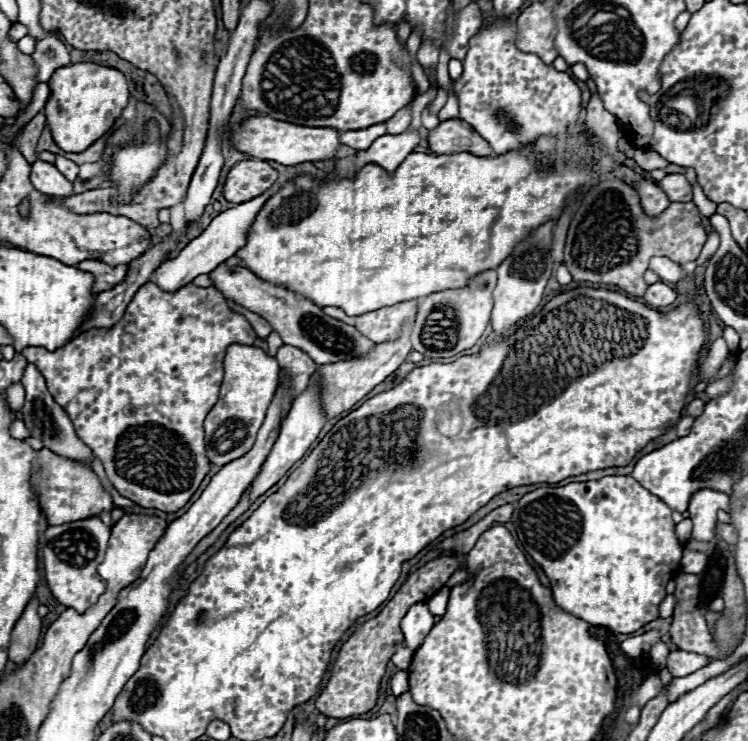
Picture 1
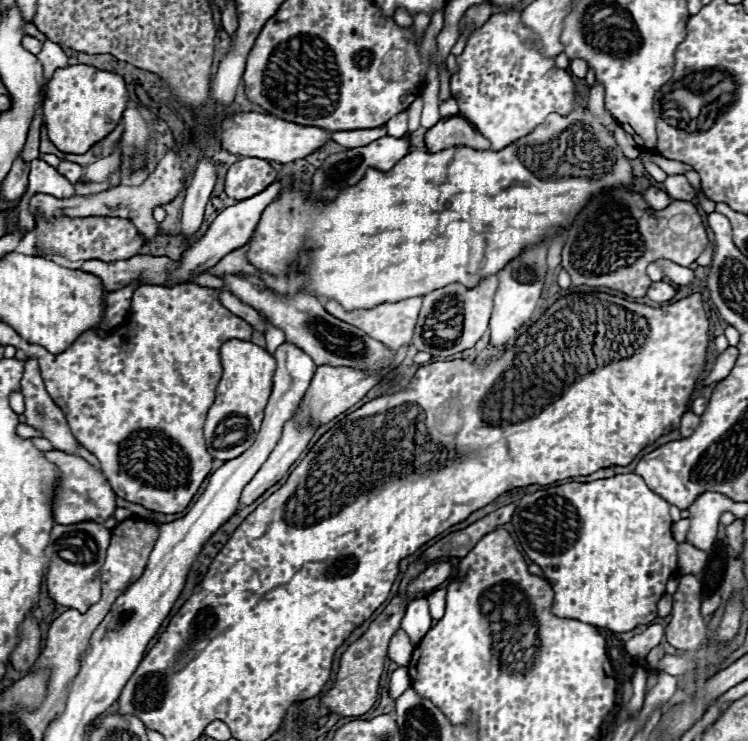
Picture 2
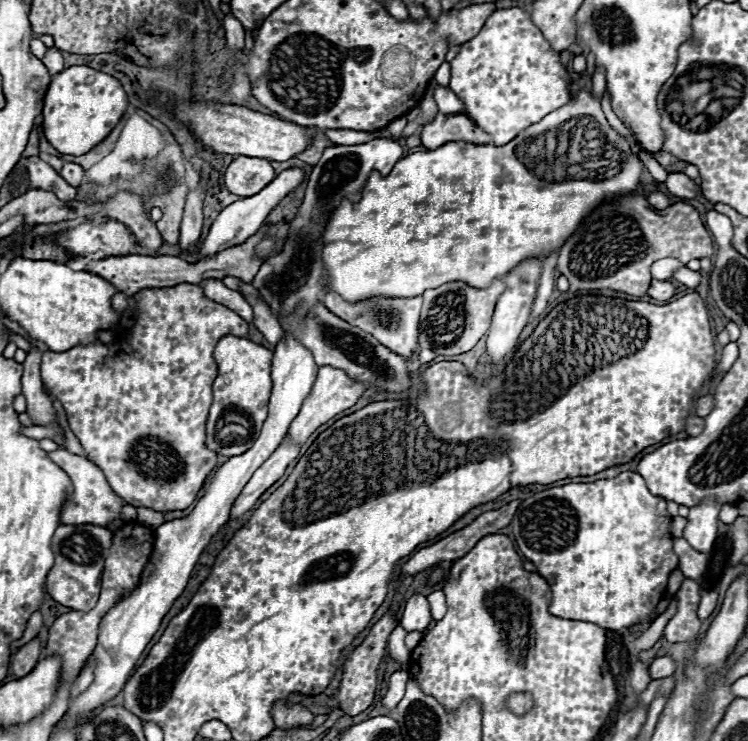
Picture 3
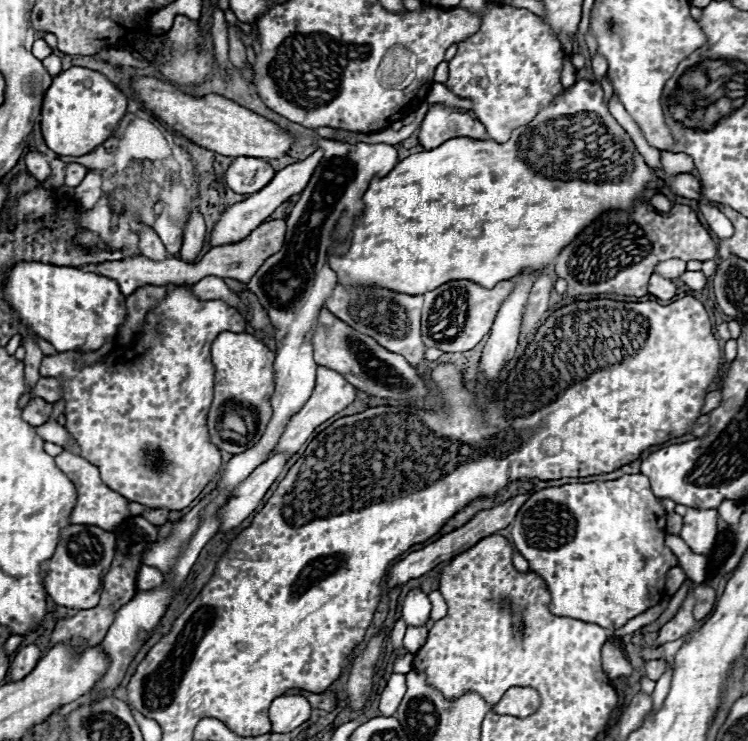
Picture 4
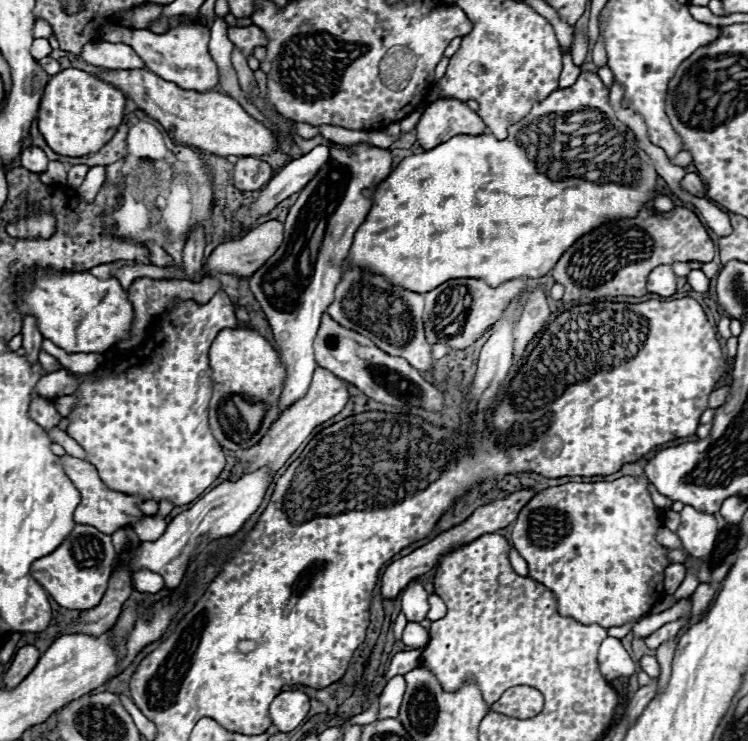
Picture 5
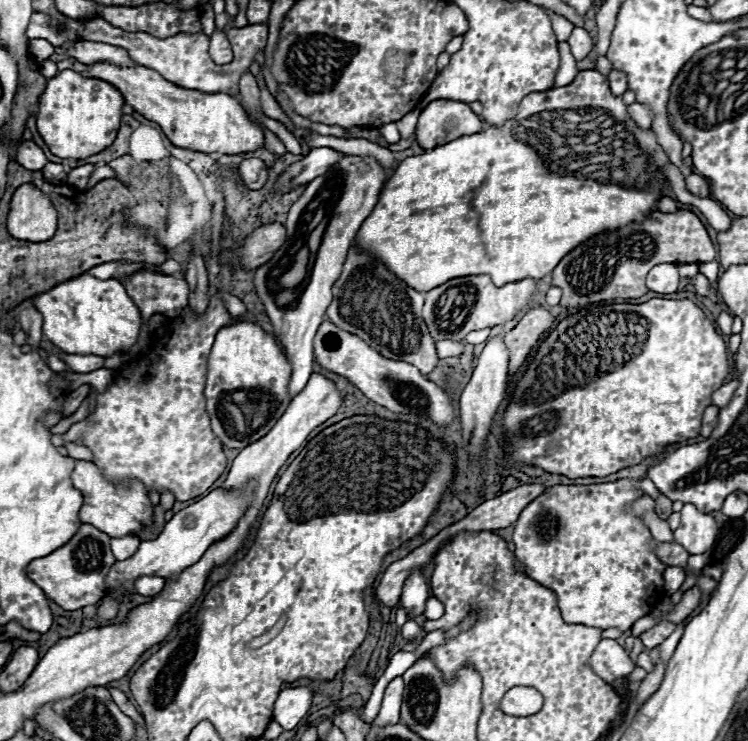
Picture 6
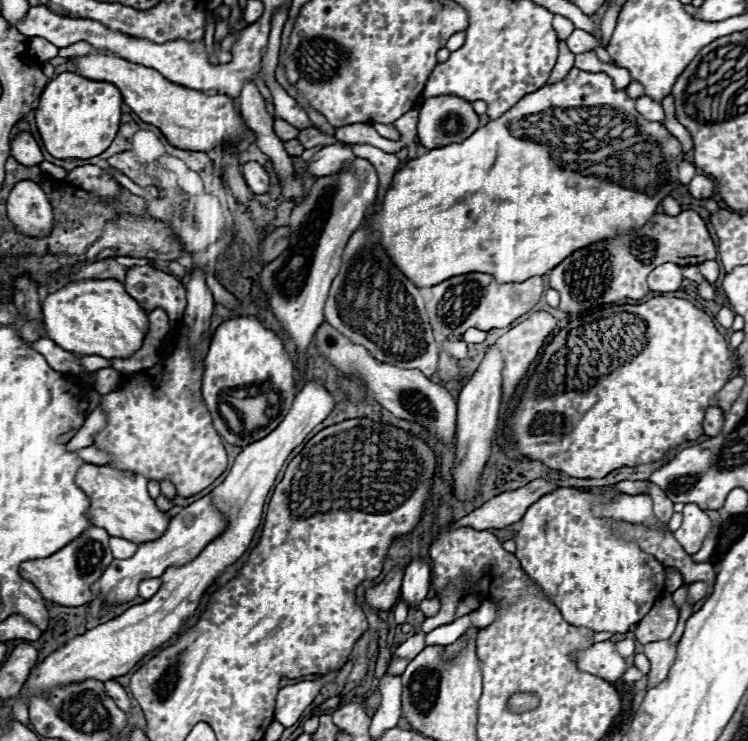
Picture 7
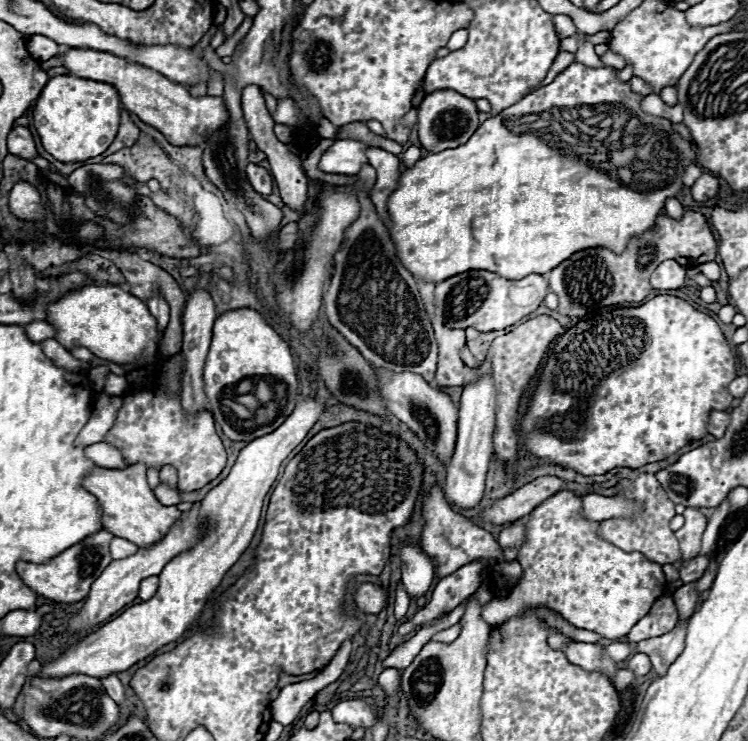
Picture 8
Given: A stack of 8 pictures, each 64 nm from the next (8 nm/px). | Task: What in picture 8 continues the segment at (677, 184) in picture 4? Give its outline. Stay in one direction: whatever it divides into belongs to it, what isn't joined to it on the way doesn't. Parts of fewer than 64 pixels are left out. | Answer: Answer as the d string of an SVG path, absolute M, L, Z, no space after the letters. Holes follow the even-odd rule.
M702 174L696 180L696 184L692 186L692 196L698 202L708 202L708 200L714 200L718 196L718 190L720 190L718 178L714 178L710 174Z

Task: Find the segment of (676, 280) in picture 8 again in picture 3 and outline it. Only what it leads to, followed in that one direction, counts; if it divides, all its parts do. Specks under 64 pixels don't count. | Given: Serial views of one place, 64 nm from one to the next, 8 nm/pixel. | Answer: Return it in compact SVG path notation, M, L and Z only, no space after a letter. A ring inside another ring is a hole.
M652 280L650 288L648 288L648 296L656 298L656 300L670 300L674 294L676 294L676 288L668 280Z

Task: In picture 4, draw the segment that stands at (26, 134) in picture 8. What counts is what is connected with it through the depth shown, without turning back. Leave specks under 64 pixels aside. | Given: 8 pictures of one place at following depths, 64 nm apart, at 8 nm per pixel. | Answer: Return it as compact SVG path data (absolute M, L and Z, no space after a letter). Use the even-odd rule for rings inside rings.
M38 150L28 152L28 154L24 156L24 162L26 162L28 172L30 172L38 182L42 182L42 180L46 180L46 178L50 176L50 166L48 166L48 162L44 160L44 156L42 156Z

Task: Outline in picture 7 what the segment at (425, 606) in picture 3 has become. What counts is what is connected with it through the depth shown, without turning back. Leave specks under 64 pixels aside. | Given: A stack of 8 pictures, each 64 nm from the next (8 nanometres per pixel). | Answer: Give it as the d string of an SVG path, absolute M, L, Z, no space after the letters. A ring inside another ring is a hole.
M412 558L406 564L404 578L402 578L402 598L410 604L416 606L426 598L428 588L430 588L430 564L422 558Z

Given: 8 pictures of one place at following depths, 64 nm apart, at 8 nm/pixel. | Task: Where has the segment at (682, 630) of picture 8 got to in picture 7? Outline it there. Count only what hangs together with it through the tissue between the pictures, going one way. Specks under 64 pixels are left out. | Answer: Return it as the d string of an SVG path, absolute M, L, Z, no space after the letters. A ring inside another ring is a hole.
M656 640L650 644L644 644L644 652L652 664L648 672L648 688L658 684L658 680L664 680L668 676L670 664L676 660L678 644L672 644L670 640Z

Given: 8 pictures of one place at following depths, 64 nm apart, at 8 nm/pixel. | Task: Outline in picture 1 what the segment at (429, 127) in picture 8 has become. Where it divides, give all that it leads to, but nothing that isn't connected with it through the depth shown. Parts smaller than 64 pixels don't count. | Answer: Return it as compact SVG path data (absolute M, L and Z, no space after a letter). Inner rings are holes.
M446 120L430 130L428 148L434 154L474 152L476 156L492 156L490 144L462 120Z

